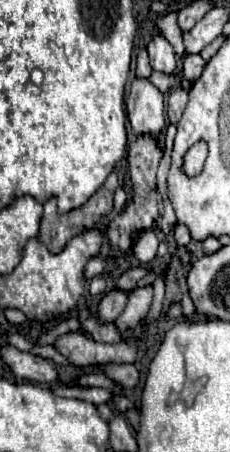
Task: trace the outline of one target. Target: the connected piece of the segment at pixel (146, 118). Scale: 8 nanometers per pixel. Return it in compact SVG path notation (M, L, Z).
M134 78L130 96L126 98L126 112L134 134L158 136L166 126L164 96L148 78Z

